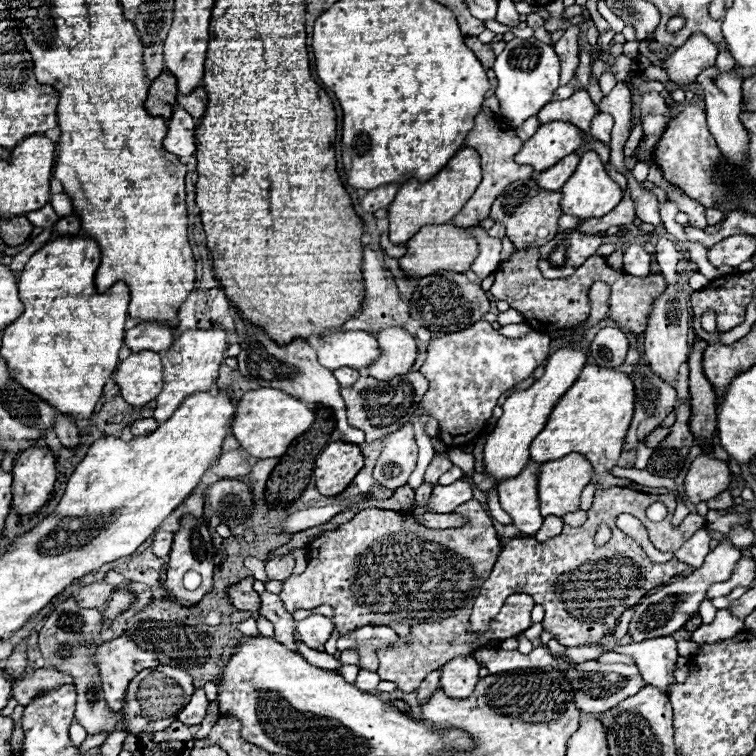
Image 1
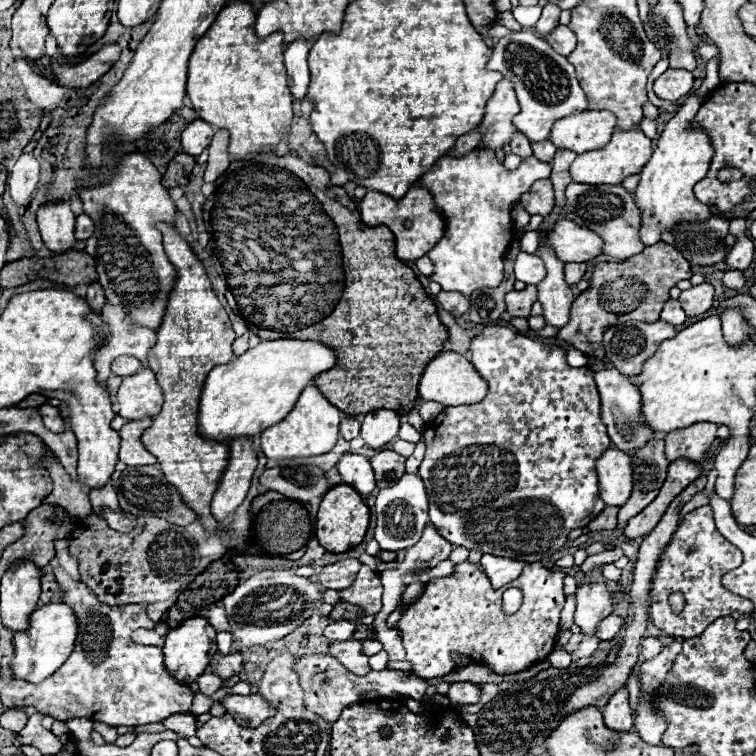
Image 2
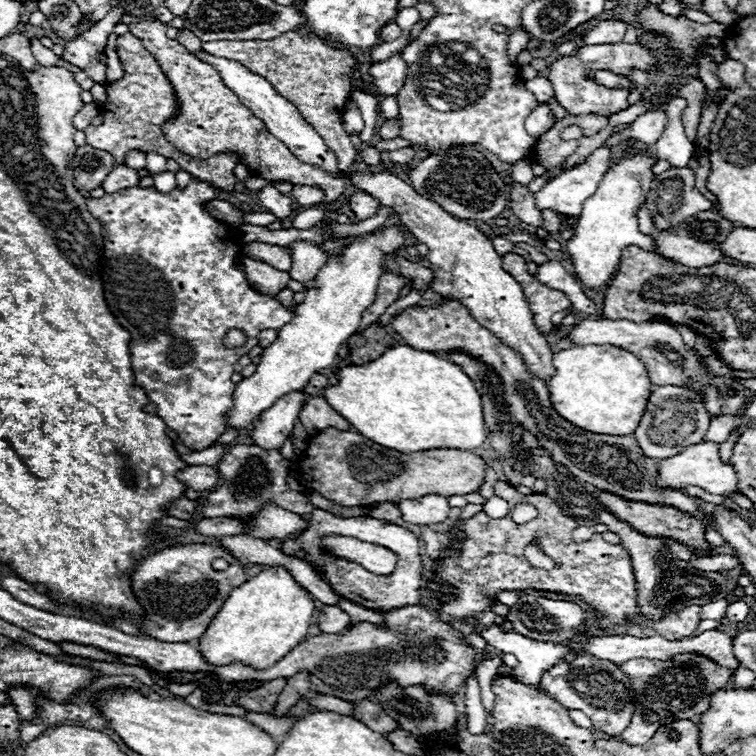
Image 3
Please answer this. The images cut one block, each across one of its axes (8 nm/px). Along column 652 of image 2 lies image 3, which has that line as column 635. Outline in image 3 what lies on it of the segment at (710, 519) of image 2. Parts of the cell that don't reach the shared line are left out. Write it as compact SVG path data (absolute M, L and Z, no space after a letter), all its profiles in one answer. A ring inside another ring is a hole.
M496 482L494 486L494 494L500 496L502 500L506 500L510 506L516 506L520 502L528 502L532 506L536 506L538 510L538 518L532 520L532 522L526 522L526 524L516 524L512 520L512 516L504 516L504 518L490 518L484 510L478 512L474 518L466 520L464 524L460 524L458 528L466 532L466 542L464 542L464 550L462 550L462 556L448 556L444 560L444 564L436 570L436 578L434 582L428 586L430 592L442 602L442 616L446 618L446 622L454 624L454 622L462 622L466 620L468 616L478 616L480 612L484 610L490 610L490 602L494 602L496 594L502 592L502 590L548 590L548 592L560 592L560 594L570 594L570 596L578 596L582 598L594 612L596 612L596 618L598 618L598 628L614 628L618 624L624 624L624 622L636 622L640 624L642 628L646 630L654 630L656 634L662 634L664 638L670 638L670 640L682 640L682 638L688 638L694 634L698 622L700 622L700 606L686 606L684 610L678 610L678 612L670 612L666 614L664 618L650 618L650 616L644 616L640 612L640 606L636 602L636 578L634 578L634 568L632 568L632 562L630 562L630 554L622 548L622 544L610 544L602 538L602 534L596 534L592 536L592 540L588 544L576 544L570 536L570 532L576 528L576 522L568 516L564 516L558 508L558 504L546 496L546 494L520 494L514 486L510 486L508 482ZM536 542L540 544L540 548L544 548L544 554L550 556L552 560L556 560L560 564L560 568L556 570L540 570L540 568L534 568L526 558L522 558L522 552L528 544Z

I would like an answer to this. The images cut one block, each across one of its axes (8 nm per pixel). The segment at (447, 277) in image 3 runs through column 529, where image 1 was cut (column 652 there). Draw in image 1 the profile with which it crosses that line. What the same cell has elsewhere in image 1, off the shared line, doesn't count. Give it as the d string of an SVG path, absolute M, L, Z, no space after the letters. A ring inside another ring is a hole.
M678 280L676 284L668 284L664 294L656 298L652 304L652 310L648 314L648 326L644 332L644 362L652 366L652 372L660 374L666 382L676 382L676 374L680 364L688 360L688 322L690 322L690 312L688 312L688 296L684 292L684 284Z

